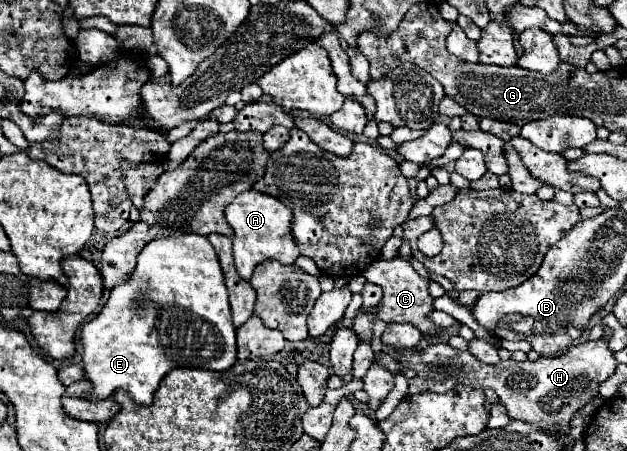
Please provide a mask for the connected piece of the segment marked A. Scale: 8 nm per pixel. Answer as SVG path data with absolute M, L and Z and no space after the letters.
M248 189L240 193L224 211L228 225L234 229L234 263L236 271L242 279L250 279L252 271L258 263L266 259L276 259L284 265L292 265L298 257L298 245L292 237L292 211L282 205L282 201L276 201L272 195L264 195L256 189Z

